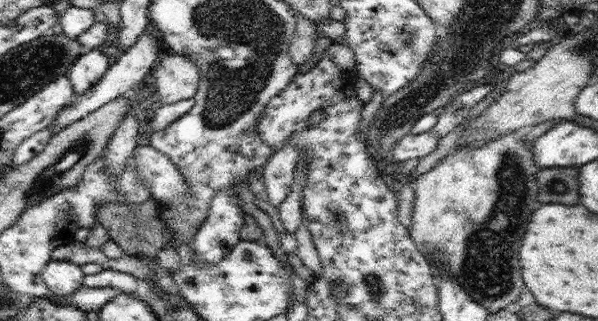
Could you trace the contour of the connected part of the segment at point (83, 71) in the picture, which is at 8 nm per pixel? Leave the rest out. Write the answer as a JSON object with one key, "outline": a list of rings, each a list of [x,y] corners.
{"outline":[[[93,49],[93,51],[88,53],[81,53],[79,59],[75,59],[75,63],[71,65],[68,74],[76,95],[75,97],[82,96],[94,84],[101,81],[101,77],[107,73],[112,59],[98,49]]]}

